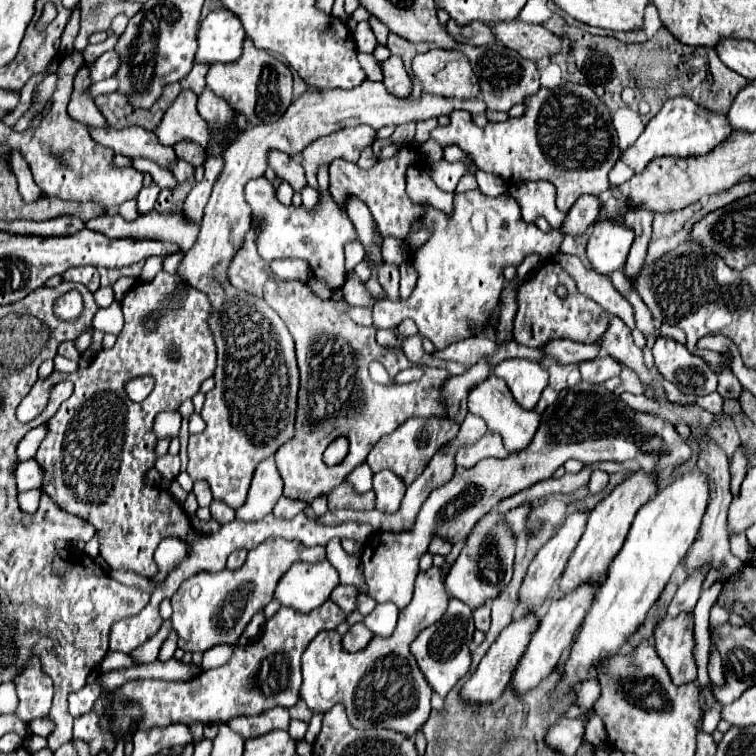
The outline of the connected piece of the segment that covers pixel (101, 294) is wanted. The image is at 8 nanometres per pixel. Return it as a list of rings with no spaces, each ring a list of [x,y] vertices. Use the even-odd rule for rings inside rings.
[[[99,288],[99,290],[95,292],[95,300],[97,300],[97,304],[99,304],[101,308],[111,306],[111,304],[115,302],[115,292],[113,292],[113,288]]]

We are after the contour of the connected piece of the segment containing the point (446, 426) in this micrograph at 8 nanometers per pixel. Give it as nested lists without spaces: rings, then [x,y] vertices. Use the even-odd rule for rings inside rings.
[[[411,418],[407,420],[403,426],[399,426],[395,432],[383,436],[383,440],[379,440],[373,450],[367,456],[367,464],[371,466],[373,472],[379,470],[391,470],[397,476],[401,476],[405,480],[405,484],[411,484],[427,466],[427,462],[433,458],[433,454],[449,440],[453,440],[459,432],[459,424],[453,418]]]

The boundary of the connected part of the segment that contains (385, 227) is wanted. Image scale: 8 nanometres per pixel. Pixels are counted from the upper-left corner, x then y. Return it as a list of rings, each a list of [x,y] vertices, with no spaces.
[[[413,146],[401,148],[399,154],[387,158],[387,160],[379,160],[369,170],[361,170],[353,162],[333,160],[333,164],[329,166],[331,194],[333,194],[335,202],[339,202],[341,206],[345,206],[343,198],[347,194],[359,196],[369,206],[369,210],[371,210],[371,214],[373,214],[373,218],[375,218],[383,236],[405,238],[411,222],[421,216],[421,208],[417,204],[413,204],[411,200],[407,200],[407,194],[405,194],[405,170],[407,170],[409,164],[421,164],[421,154]]]

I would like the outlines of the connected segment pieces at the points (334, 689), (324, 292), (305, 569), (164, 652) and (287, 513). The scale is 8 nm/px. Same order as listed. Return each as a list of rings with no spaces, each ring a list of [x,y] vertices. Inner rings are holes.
[[[431,566],[427,572],[417,574],[413,600],[399,612],[399,622],[391,636],[373,636],[363,650],[345,652],[339,646],[339,634],[327,630],[319,632],[301,656],[301,698],[313,712],[327,712],[333,704],[343,700],[355,728],[381,726],[413,736],[429,716],[433,688],[427,684],[409,646],[423,628],[435,624],[443,616],[447,604],[445,574],[441,568]],[[405,684],[409,684],[409,692],[401,692]]]
[[[311,278],[311,280],[309,280],[309,286],[311,286],[311,288],[313,288],[313,292],[315,292],[319,298],[323,298],[323,300],[329,300],[329,298],[331,298],[331,294],[333,294],[333,290],[331,290],[331,288],[327,288],[327,284],[323,284],[321,280]]]
[[[327,560],[317,564],[295,562],[279,580],[273,598],[297,612],[311,612],[329,600],[337,582],[337,570]]]
[[[171,632],[171,634],[167,636],[167,640],[163,642],[161,650],[159,650],[159,660],[169,660],[169,658],[173,658],[175,650],[177,650],[177,632]]]
[[[282,496],[275,505],[272,513],[277,518],[291,519],[303,512],[307,506],[309,506],[309,504],[304,501],[293,500]]]

